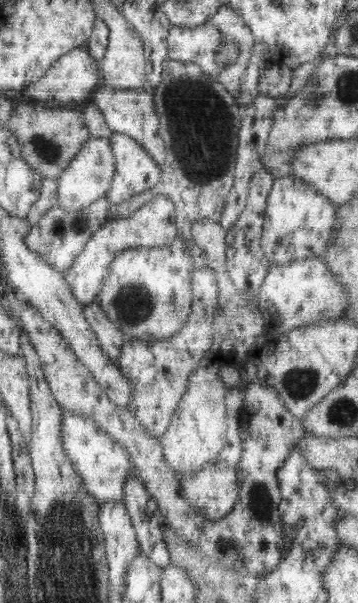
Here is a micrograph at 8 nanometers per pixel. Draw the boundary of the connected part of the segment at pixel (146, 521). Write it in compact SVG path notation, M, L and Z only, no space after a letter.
M134 471L125 483L124 491L123 504L139 541L141 555L160 568L167 567L171 562L163 532L163 527L169 525L167 518L159 510L157 501L149 494Z

